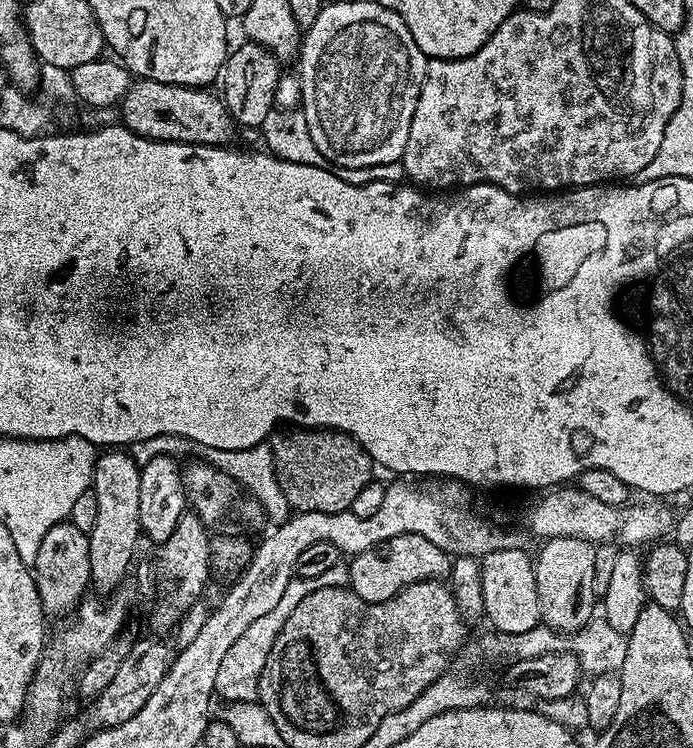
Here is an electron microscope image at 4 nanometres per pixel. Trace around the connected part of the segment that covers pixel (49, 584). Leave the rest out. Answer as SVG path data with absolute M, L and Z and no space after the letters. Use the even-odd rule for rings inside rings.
M65 522L54 526L42 538L42 546L38 549L38 558L34 565L34 575L36 578L36 589L38 590L38 598L44 607L45 617L52 616L63 617L65 614L71 613L81 600L85 599L87 588L90 588L92 571L90 570L90 546L88 545L88 533L78 530L78 526L74 526L71 522Z

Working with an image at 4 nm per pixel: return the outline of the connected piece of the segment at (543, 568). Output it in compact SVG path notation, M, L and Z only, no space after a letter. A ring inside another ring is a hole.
M554 538L541 545L540 553L534 556L541 621L558 633L575 633L598 612L598 597L594 594L595 547L582 538Z

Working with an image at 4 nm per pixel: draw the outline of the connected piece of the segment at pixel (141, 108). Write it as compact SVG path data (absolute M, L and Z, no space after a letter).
M139 79L127 91L120 104L122 123L134 134L158 142L201 144L202 146L228 146L238 132L237 125L222 98L207 89L179 87L176 84L158 83Z

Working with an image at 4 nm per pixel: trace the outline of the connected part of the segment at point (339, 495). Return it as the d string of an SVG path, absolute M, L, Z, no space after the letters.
M301 428L284 430L271 437L272 453L276 465L276 477L288 499L289 509L296 512L347 512L354 498L373 479L374 465L368 451L352 436L334 432L331 428Z

